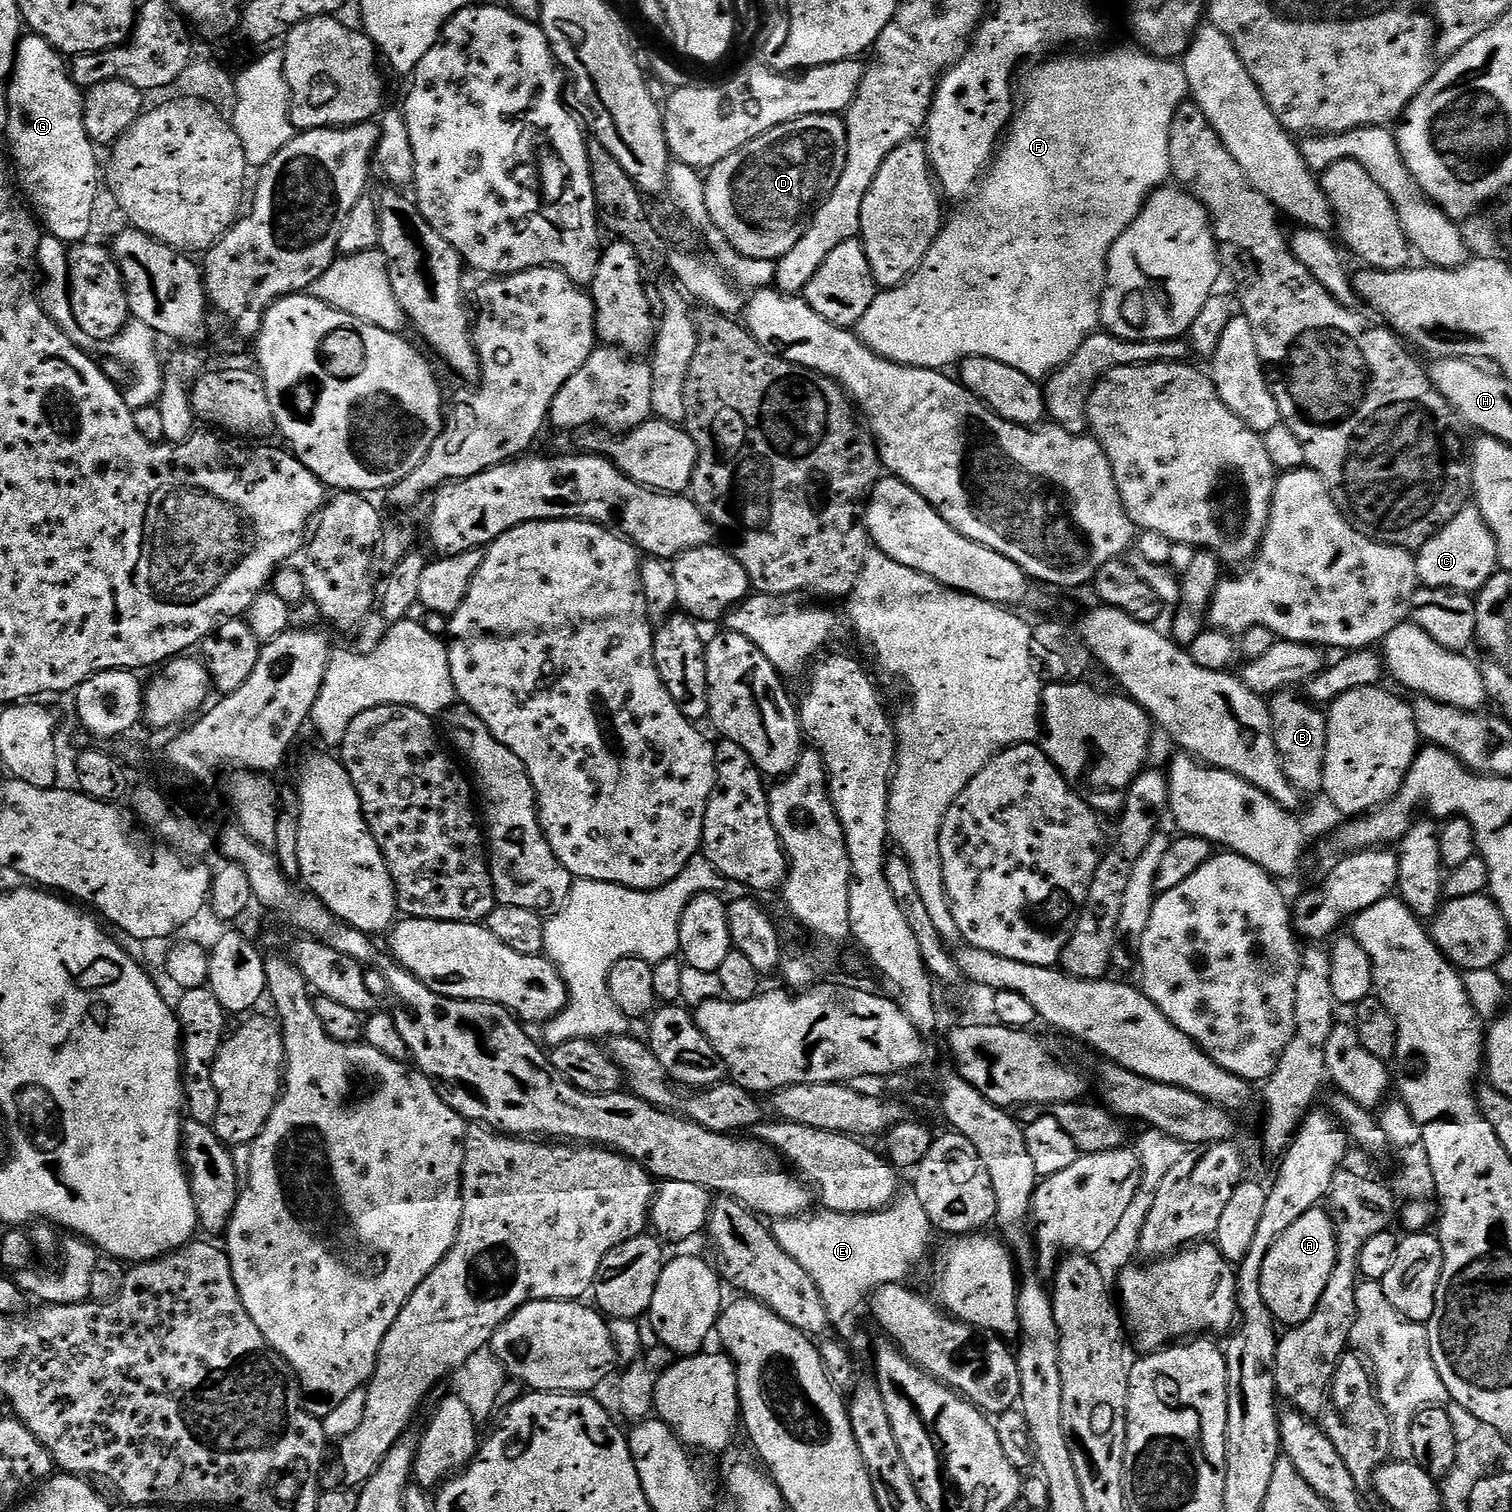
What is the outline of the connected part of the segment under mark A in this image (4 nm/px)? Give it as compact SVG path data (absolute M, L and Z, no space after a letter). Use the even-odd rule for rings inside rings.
M1317 1206L1302 1214L1302 1218L1298 1218L1298 1222L1294 1222L1294 1226L1290 1226L1290 1230L1282 1233L1278 1242L1274 1242L1274 1246L1270 1246L1270 1254L1266 1256L1266 1262L1262 1266L1262 1298L1266 1298L1266 1304L1270 1306L1274 1318L1281 1325L1301 1324L1316 1313L1322 1294L1336 1268L1338 1228L1333 1217L1325 1209L1324 1213L1322 1209L1323 1207Z

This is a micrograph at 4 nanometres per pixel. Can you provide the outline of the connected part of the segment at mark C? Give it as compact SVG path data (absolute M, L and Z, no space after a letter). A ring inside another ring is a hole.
M1474 506L1461 508L1452 521L1439 528L1415 553L1416 575L1425 588L1450 588L1453 592L1479 593L1498 571L1498 550L1494 534Z

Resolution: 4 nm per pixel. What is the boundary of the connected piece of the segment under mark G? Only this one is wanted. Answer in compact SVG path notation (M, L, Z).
M28 34L21 39L16 48L16 67L12 69L8 96L11 108L6 139L12 143L10 159L27 203L34 209L47 235L69 246L87 241L94 232L92 215L95 198L102 189L102 164L100 168L96 161L97 145L88 137L84 125L84 92L72 80L65 57L46 37Z

